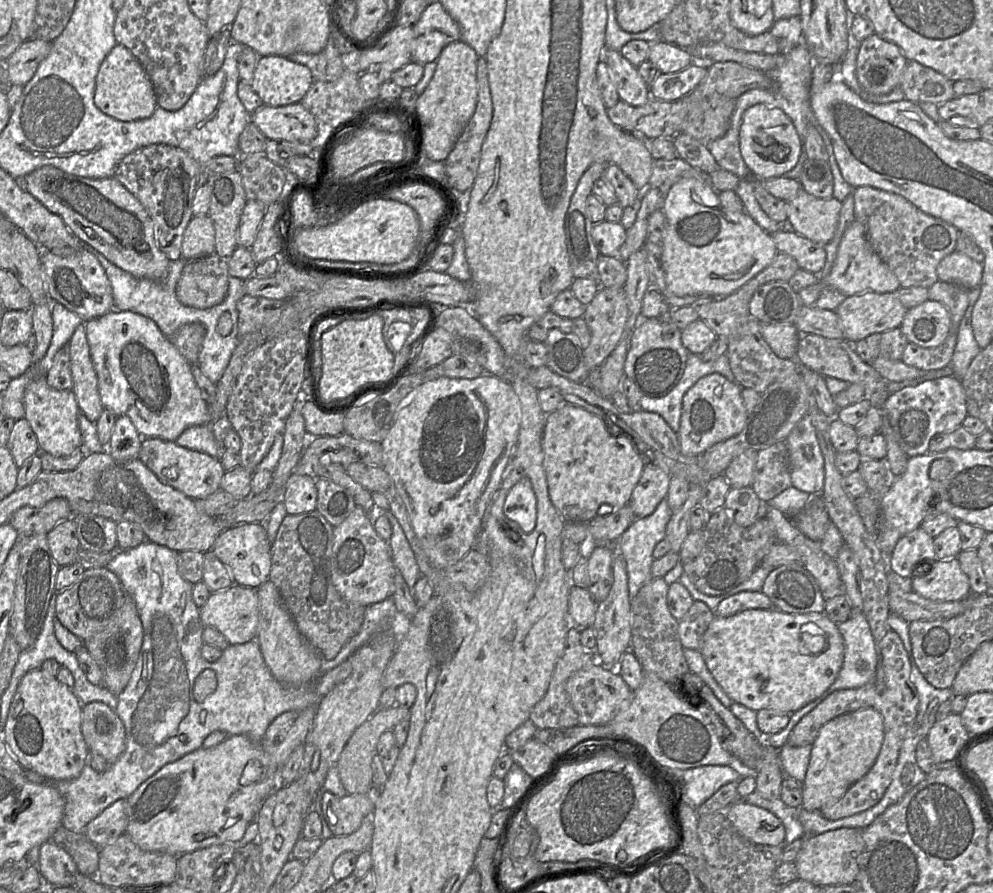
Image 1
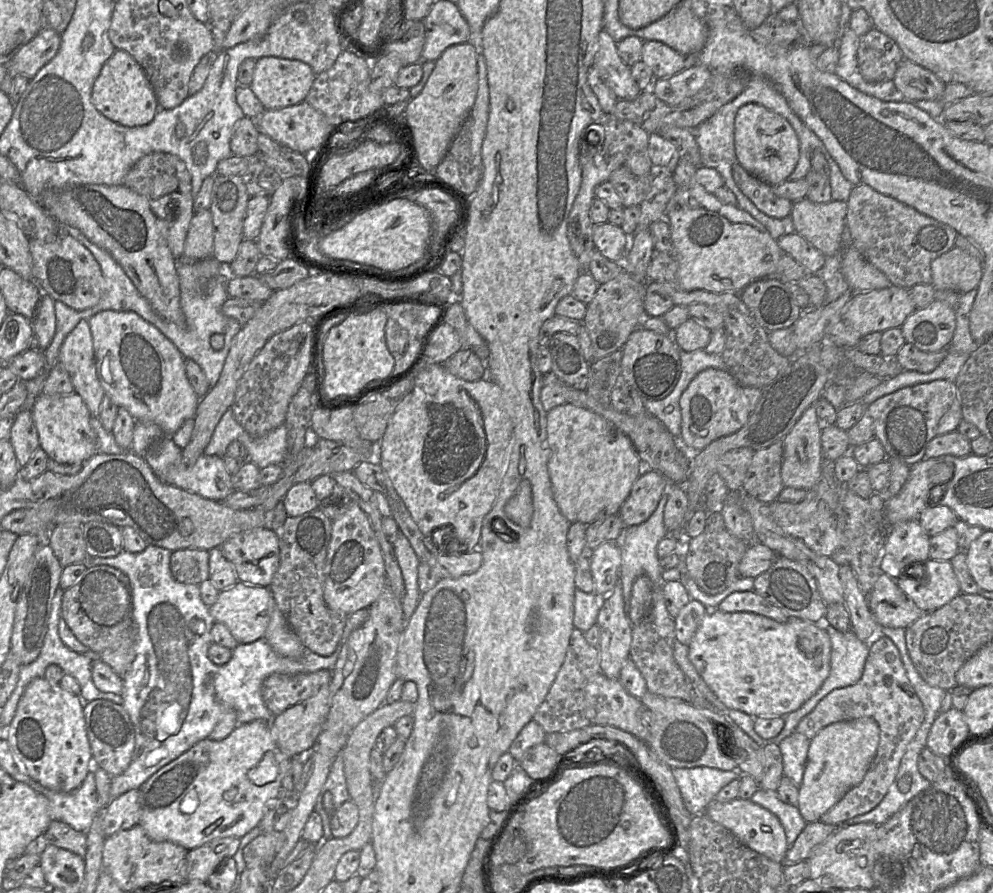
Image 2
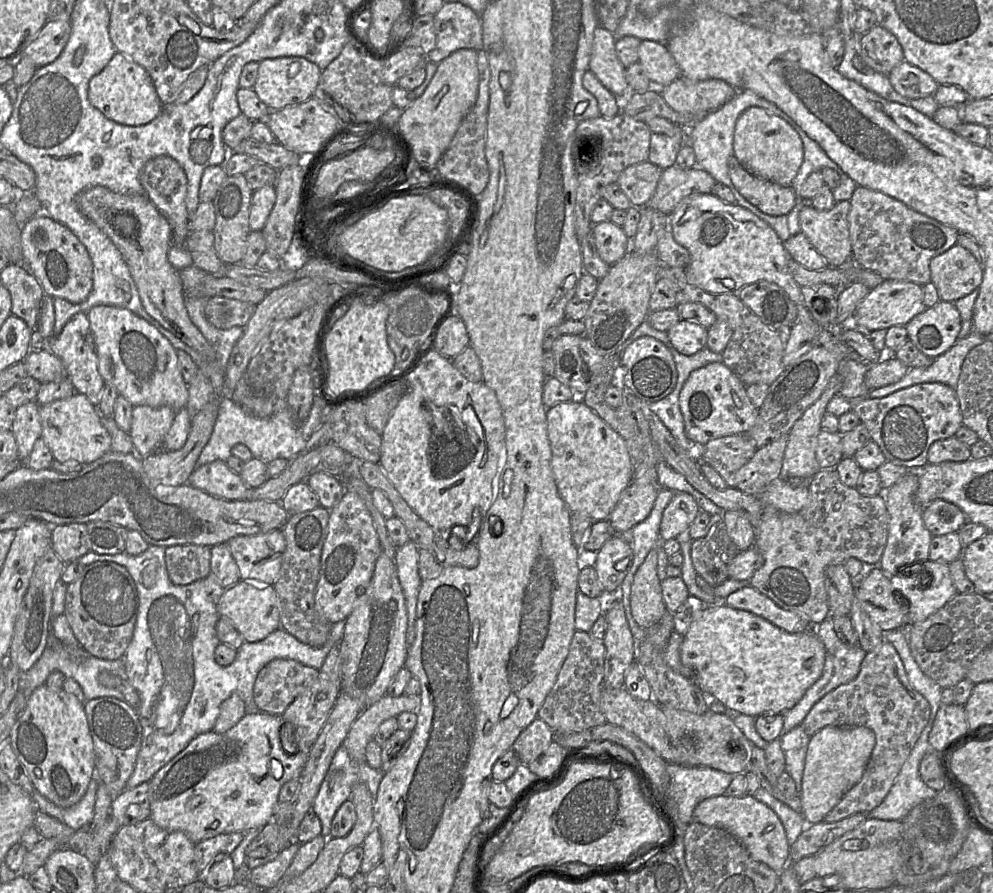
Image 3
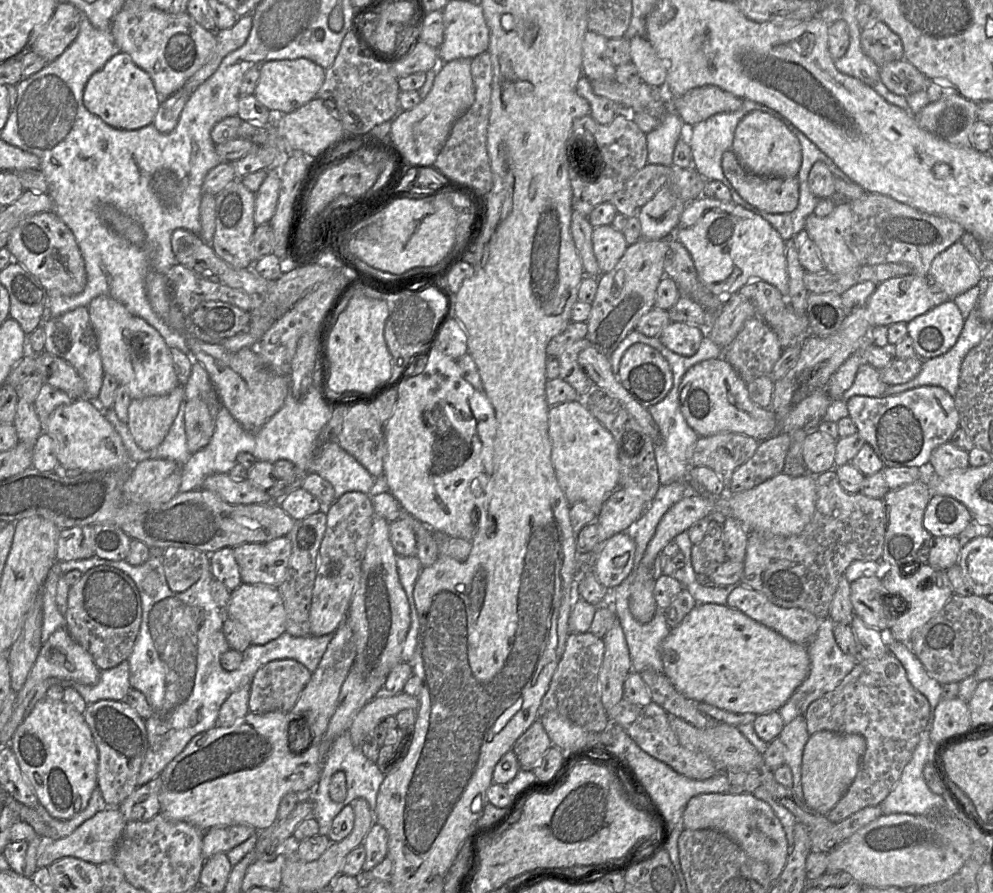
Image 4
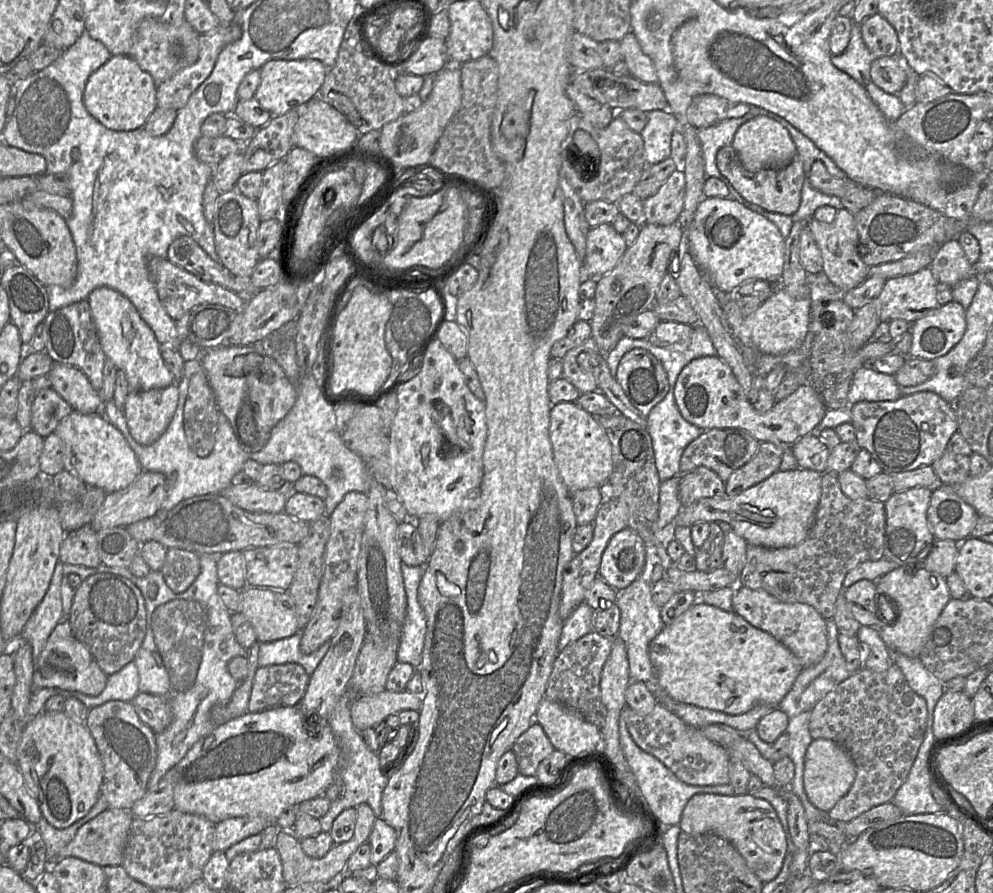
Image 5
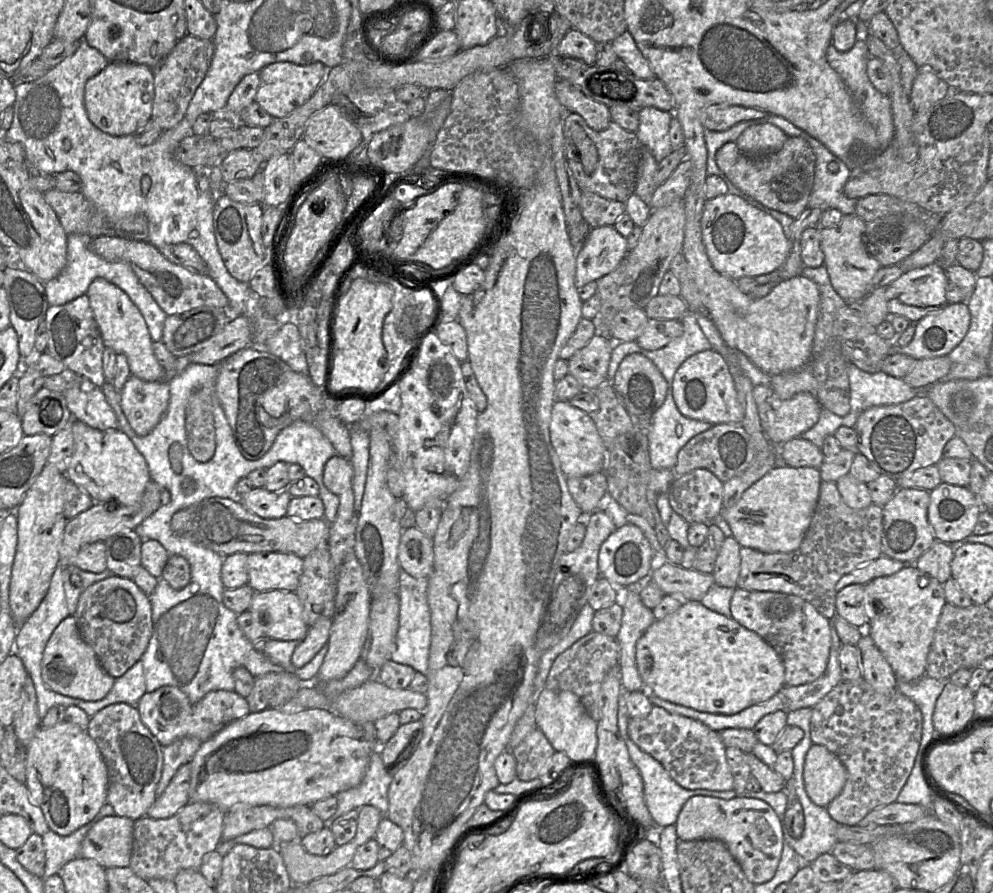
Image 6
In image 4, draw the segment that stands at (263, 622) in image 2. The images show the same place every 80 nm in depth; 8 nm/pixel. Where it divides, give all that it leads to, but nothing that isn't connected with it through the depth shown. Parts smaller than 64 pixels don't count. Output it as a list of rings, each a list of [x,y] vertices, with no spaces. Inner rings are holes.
[[[241,583],[231,591],[230,601],[224,612],[226,616],[242,624],[254,645],[264,645],[286,632],[286,611],[278,587],[275,586]]]

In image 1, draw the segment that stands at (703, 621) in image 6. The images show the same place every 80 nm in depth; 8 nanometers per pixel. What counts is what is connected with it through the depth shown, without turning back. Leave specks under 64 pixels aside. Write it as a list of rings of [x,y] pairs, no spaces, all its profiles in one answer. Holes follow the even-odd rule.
[[[773,608],[769,610],[749,609],[730,617],[715,616],[705,632],[700,653],[702,654],[709,671],[717,683],[733,702],[742,704],[756,712],[760,710],[775,710],[792,714],[819,698],[834,683],[843,664],[844,650],[844,640],[839,631],[838,624],[830,620],[825,612],[792,614]]]

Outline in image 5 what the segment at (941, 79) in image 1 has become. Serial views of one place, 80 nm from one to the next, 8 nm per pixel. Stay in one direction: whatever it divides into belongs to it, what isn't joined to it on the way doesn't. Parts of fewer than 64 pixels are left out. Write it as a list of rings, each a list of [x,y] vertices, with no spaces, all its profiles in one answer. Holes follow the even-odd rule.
[[[897,57],[875,58],[870,76],[873,83],[889,94],[898,94],[907,79],[907,67]]]

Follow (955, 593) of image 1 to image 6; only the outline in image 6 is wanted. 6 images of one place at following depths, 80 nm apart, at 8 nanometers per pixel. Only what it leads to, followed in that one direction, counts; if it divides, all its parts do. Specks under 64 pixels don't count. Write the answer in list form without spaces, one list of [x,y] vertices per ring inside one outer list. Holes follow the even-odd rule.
[[[907,564],[895,574],[877,577],[864,585],[864,609],[869,633],[897,679],[916,681],[926,675],[926,661],[943,606],[943,584]]]

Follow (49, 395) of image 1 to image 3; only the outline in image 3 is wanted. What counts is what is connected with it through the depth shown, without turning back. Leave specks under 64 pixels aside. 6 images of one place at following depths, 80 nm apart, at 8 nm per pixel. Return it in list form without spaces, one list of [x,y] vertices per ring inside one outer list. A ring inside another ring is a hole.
[[[75,392],[72,396],[39,405],[41,438],[59,462],[91,463],[111,450],[112,438],[101,423],[98,408],[89,399]]]

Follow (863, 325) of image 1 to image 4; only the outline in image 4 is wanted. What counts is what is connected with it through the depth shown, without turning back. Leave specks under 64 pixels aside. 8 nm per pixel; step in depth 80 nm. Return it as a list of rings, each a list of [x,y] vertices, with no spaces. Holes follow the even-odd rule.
[[[915,274],[888,279],[877,284],[867,300],[873,326],[909,323],[933,306],[928,297],[929,277]]]

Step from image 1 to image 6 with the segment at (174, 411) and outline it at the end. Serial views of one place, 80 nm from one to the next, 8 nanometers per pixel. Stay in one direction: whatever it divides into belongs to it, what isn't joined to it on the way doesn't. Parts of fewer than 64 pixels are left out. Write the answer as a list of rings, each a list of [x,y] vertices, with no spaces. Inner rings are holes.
[[[96,278],[89,285],[86,294],[105,347],[126,356],[131,375],[145,381],[165,380],[166,369],[159,363],[154,354],[153,340],[146,322],[128,295],[103,278]]]

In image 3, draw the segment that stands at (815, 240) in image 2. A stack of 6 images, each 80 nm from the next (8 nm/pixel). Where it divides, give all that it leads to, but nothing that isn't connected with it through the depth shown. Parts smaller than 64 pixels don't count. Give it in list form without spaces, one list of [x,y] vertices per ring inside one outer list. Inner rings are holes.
[[[841,201],[826,211],[820,211],[807,203],[799,213],[801,232],[825,259],[828,267],[840,268],[852,261],[851,242],[849,234],[848,213],[850,202]]]

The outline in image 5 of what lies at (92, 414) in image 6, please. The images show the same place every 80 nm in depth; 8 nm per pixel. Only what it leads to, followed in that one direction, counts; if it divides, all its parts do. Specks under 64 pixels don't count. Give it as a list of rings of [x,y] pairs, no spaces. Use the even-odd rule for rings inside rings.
[[[53,362],[49,377],[51,388],[66,400],[72,410],[83,414],[103,414],[105,402],[100,392],[93,388],[80,369],[61,362]]]

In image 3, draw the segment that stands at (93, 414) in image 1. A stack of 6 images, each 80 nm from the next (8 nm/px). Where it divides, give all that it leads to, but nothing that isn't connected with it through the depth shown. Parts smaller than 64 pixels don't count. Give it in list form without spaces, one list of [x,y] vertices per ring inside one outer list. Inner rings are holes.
[[[87,313],[75,314],[65,324],[60,334],[46,339],[45,349],[49,349],[62,361],[66,376],[71,381],[75,392],[85,395],[93,405],[98,407],[104,379],[98,370],[98,355]]]

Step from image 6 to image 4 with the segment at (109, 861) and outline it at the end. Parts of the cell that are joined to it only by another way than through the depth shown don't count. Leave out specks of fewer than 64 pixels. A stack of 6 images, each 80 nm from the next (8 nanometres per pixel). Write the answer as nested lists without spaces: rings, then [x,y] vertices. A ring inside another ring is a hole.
[[[104,808],[82,823],[69,836],[54,841],[45,841],[37,855],[37,867],[49,867],[52,863],[64,857],[79,858],[97,866],[104,862],[113,862],[126,825],[127,821],[118,808]]]

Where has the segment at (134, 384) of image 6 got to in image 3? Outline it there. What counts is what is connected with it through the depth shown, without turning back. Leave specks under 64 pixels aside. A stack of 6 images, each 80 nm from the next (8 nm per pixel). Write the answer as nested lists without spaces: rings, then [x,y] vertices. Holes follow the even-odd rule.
[[[134,406],[129,431],[134,453],[144,458],[160,450],[177,412],[169,406]]]

